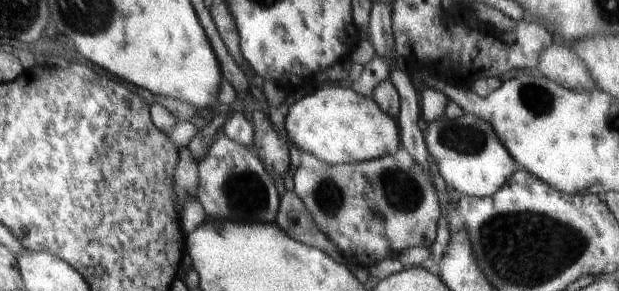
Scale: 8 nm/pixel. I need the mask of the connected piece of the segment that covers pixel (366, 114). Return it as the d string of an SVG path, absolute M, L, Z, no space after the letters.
M328 85L297 93L289 105L284 126L286 134L300 152L333 165L369 161L394 154L401 143L399 128L396 128L392 118L382 114L372 97L358 94L354 87Z

